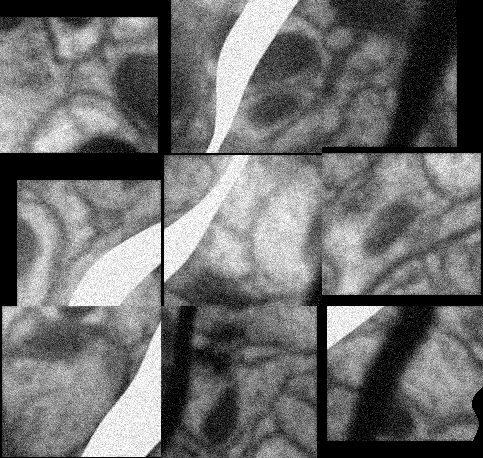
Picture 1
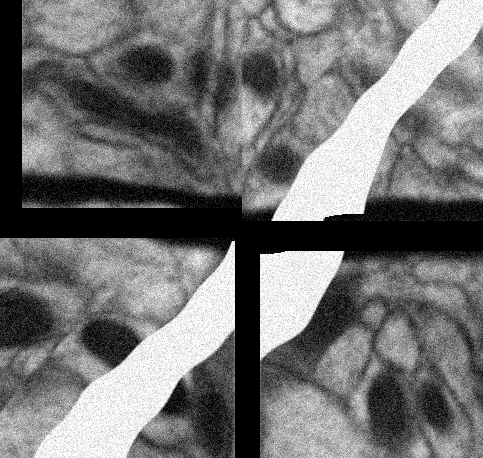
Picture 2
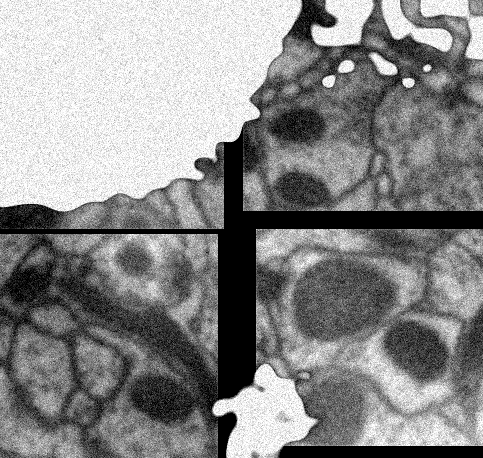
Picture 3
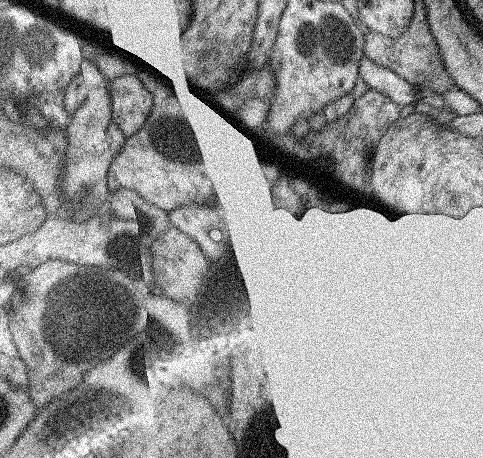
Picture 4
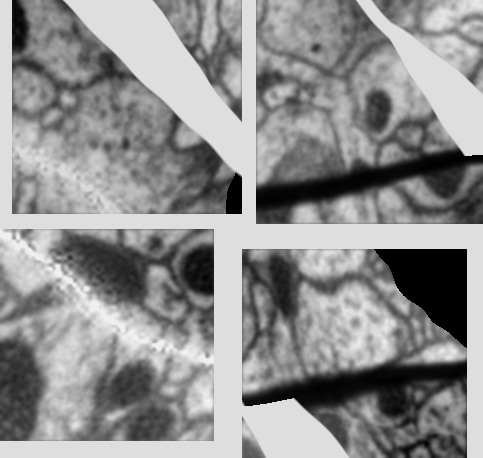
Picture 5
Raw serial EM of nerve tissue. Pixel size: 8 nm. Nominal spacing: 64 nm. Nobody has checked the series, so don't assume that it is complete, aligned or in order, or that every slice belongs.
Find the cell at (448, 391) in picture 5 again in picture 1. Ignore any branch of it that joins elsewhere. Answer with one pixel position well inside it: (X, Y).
(461, 171)

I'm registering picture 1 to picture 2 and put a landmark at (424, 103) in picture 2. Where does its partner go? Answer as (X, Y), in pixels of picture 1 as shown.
(375, 207)

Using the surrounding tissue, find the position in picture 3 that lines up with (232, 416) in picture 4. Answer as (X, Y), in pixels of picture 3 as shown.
(477, 425)

